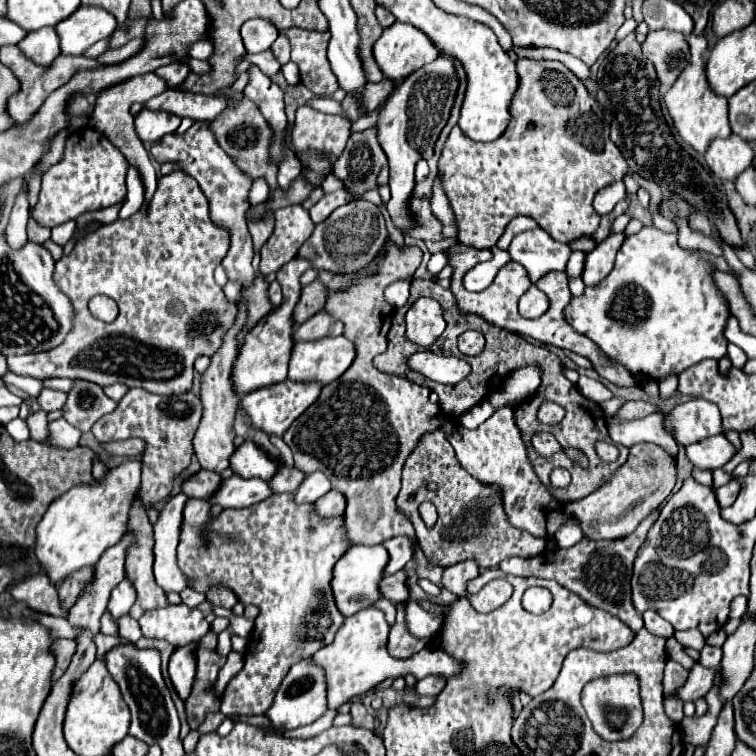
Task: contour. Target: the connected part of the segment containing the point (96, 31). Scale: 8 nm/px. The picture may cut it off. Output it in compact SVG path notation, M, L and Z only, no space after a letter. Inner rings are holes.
M80 6L72 18L56 26L64 56L80 56L94 42L108 38L116 28L116 18L100 6Z

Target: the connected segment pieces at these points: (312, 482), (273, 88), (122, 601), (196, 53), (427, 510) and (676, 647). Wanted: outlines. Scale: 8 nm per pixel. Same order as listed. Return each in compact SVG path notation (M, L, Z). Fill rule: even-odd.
M312 472L304 478L302 486L296 492L296 502L316 502L318 498L322 498L326 492L332 490L330 480L326 478L324 472Z
M258 66L250 68L250 82L244 88L244 96L250 98L262 112L262 116L272 126L272 146L270 158L278 166L284 160L284 130L286 130L286 112L284 112L284 92L274 84Z
M122 580L110 594L110 600L108 600L108 610L110 614L114 616L114 620L118 620L122 614L128 614L130 606L134 604L136 600L136 592L132 588L132 584L128 580Z
M208 40L197 41L190 44L186 52L188 52L188 56L191 58L206 61L210 56L212 56L212 54L214 54L214 45Z
M423 502L419 506L419 513L428 528L433 528L438 519L436 507L431 502Z
M674 638L666 640L666 652L668 652L668 658L680 662L684 668L690 668L694 664L694 660L684 652L684 646L680 646Z

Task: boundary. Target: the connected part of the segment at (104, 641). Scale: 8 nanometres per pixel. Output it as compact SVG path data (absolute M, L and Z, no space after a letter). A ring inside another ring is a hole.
M96 634L92 640L94 640L96 650L98 650L98 652L96 652L96 658L100 658L100 660L104 660L104 654L106 654L108 650L112 650L112 648L118 646L118 644L124 644L120 636L104 636L104 634Z

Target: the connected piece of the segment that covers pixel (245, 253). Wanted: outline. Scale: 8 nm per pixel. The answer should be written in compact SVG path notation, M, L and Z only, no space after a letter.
M194 122L192 128L188 128L184 134L168 134L164 136L160 142L156 142L150 150L150 154L156 158L156 162L176 162L182 166L182 170L186 174L190 174L202 188L202 192L206 194L208 202L210 202L210 218L216 226L226 228L230 232L230 250L226 254L226 258L222 260L222 266L228 272L230 280L242 280L244 288L250 286L256 270L252 268L252 256L254 256L254 248L252 248L252 236L248 232L246 226L246 210L248 210L248 192L252 186L252 180L248 176L244 176L238 166L228 158L228 154L218 146L212 130L210 130L210 122Z

